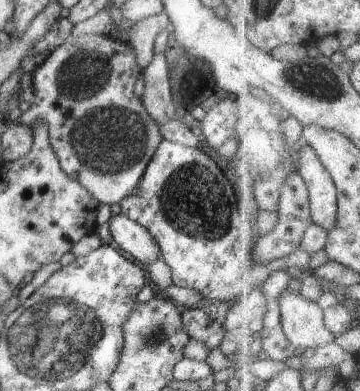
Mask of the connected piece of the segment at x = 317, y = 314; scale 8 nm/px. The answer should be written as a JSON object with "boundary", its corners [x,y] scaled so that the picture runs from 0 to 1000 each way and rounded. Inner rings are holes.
{"boundary":[[[794,739],[778,765],[789,834],[833,905],[858,890],[889,893],[936,870],[908,831],[903,788],[844,752]]]}

